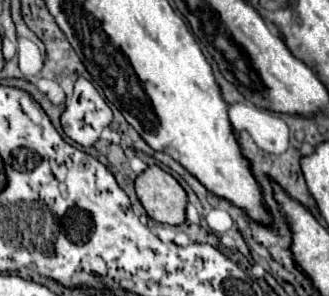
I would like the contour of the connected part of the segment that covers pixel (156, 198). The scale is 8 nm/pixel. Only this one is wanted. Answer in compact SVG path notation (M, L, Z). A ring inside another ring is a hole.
M158 166L146 168L136 178L136 194L152 220L160 224L182 224L186 220L188 196L166 170Z

